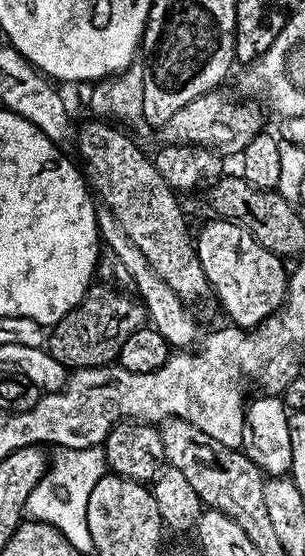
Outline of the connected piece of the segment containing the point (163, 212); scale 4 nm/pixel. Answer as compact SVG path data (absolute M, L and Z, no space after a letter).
M94 117L90 121L91 123L86 123L83 127L81 124L77 128L77 158L84 177L101 206L116 213L116 221L120 221L124 233L133 241L136 249L140 249L140 253L148 257L150 267L156 269L156 273L182 298L183 303L194 305L201 295L209 296L210 283L198 260L198 252L192 242L192 231L190 235L174 188L166 184L148 155L146 159L145 153L124 132L109 127L111 124L101 118Z

